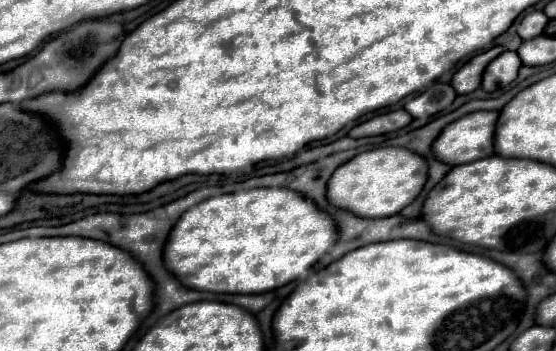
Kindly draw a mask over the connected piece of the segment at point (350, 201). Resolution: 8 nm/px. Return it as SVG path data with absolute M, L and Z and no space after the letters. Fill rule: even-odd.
M387 146L361 152L333 172L327 184L329 188L327 198L331 200L331 204L345 210L353 210L353 214L357 216L367 216L367 218L393 216L399 214L421 194L427 182L427 172L429 172L427 160L407 148Z

